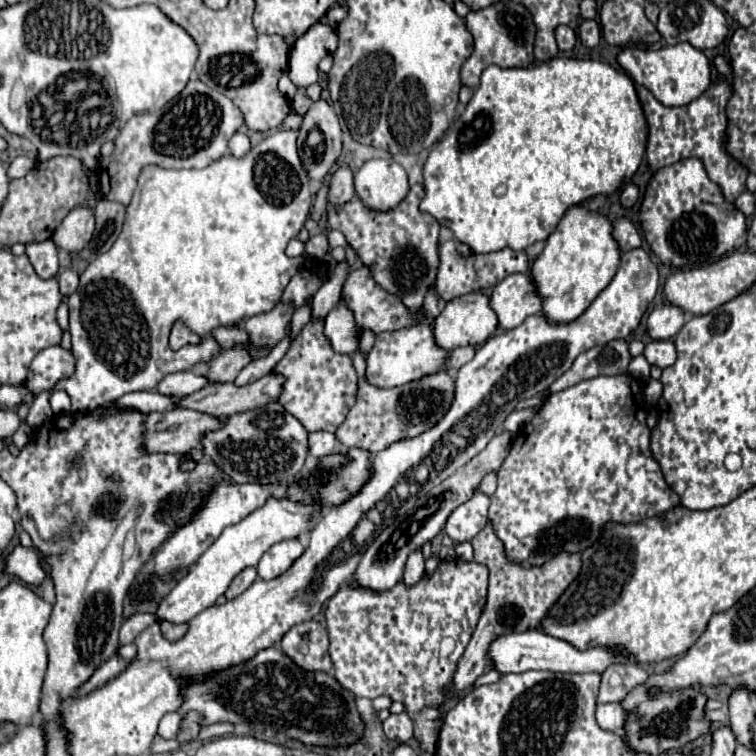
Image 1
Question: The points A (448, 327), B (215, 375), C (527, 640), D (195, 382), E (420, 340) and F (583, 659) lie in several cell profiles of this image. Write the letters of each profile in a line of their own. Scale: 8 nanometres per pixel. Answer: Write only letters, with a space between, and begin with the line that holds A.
A
B
C F
D
E

